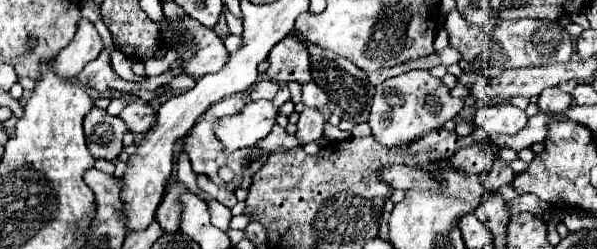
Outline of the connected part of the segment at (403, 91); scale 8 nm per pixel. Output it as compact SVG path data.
M408 71L376 85L368 125L378 143L386 147L402 147L414 143L426 131L444 127L444 123L454 119L462 107L464 99L454 99L440 79L432 77L428 71Z

